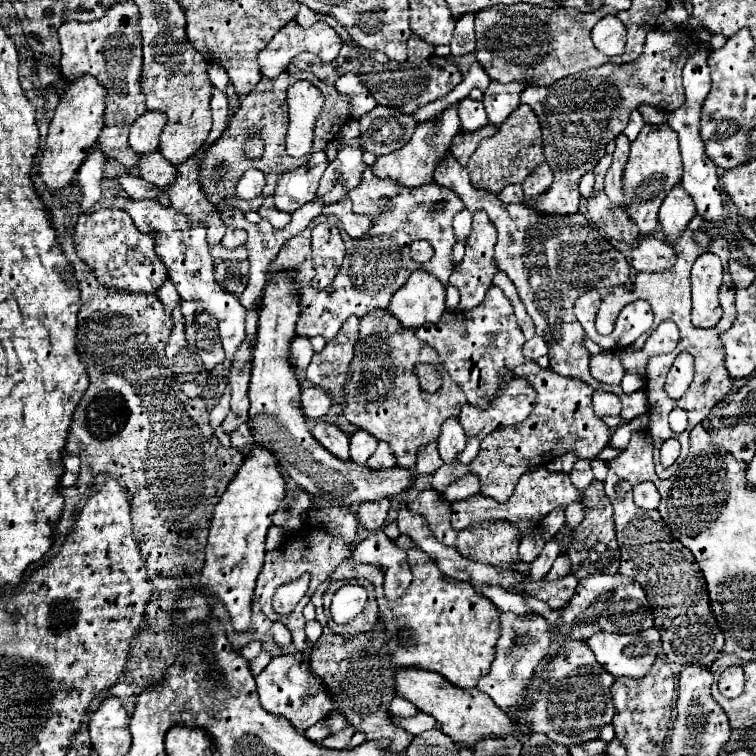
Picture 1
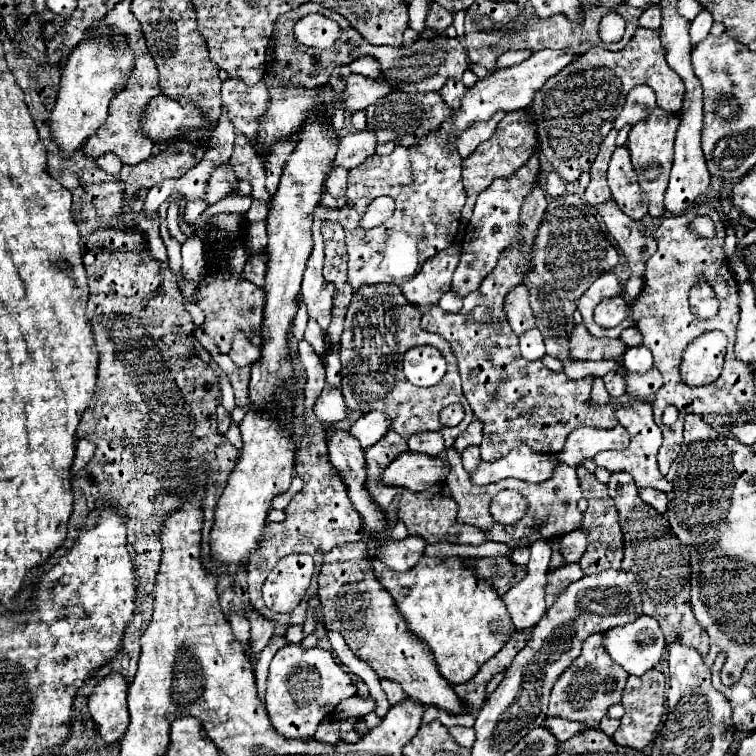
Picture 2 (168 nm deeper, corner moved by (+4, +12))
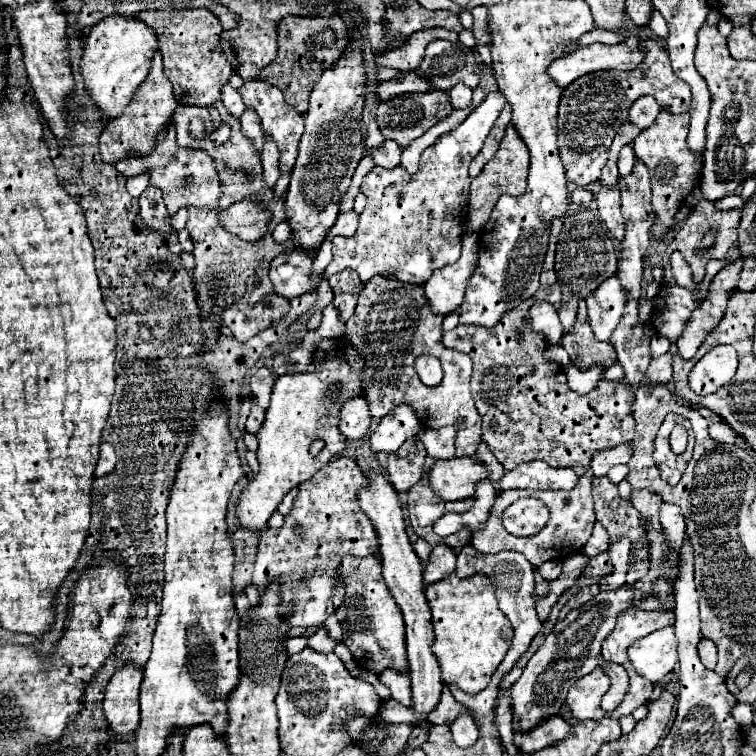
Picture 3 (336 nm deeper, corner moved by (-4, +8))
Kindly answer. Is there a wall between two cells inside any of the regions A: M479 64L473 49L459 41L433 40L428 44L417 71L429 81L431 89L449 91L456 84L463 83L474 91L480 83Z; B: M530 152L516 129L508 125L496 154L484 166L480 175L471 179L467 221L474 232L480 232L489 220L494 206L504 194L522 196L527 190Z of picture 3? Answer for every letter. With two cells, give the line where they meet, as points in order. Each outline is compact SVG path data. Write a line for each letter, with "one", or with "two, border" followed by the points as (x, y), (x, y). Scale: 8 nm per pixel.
A: one
B: one

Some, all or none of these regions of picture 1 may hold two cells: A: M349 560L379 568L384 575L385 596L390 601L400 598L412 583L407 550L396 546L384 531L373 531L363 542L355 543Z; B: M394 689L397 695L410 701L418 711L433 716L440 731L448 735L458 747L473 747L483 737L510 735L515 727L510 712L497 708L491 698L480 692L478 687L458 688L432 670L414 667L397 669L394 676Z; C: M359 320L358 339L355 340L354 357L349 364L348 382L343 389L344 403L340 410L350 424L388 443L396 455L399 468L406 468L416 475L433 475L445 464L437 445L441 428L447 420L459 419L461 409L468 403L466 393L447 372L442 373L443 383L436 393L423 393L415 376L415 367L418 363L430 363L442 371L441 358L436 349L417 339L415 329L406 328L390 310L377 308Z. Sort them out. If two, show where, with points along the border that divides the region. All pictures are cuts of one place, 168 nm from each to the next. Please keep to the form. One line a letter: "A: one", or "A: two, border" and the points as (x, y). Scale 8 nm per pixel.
A: one
B: one
C: two, border (436, 442), (431, 441), (427, 443), (416, 453), (414, 461), (416, 473)

